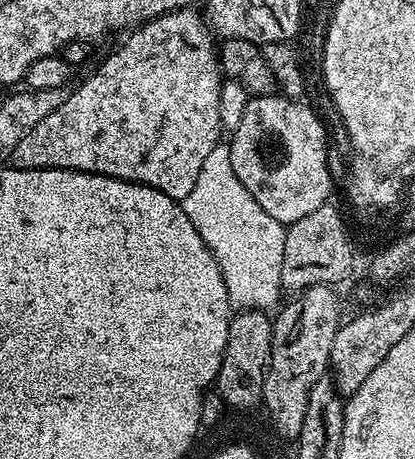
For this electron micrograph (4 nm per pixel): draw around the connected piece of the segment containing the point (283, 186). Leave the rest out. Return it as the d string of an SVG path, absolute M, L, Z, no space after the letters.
M281 95L251 96L240 125L228 141L236 179L248 187L248 195L252 195L272 219L285 226L304 219L304 215L331 200L326 129L321 119L302 103Z

